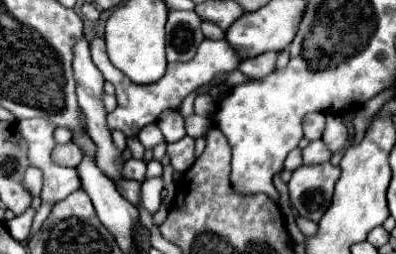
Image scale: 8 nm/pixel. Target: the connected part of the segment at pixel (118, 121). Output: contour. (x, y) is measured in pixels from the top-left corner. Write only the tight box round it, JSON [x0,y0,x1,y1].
[91,36,241,136]

